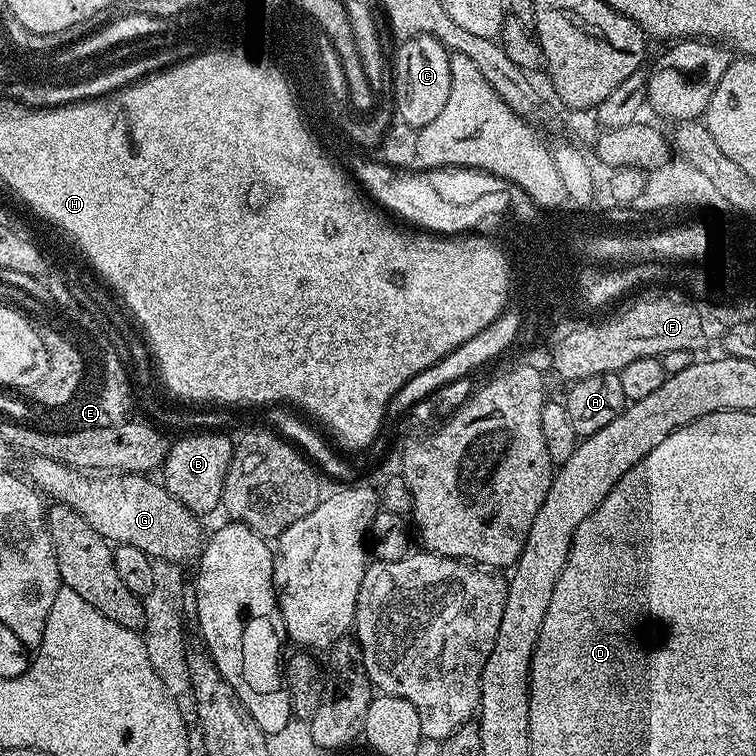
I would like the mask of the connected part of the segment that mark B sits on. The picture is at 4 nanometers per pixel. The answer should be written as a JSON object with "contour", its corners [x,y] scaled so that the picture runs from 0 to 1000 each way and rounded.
{"contour":[[[259,569],[253,574],[239,575],[239,582],[229,581],[226,593],[214,615],[216,644],[258,680],[280,677],[292,671],[296,660],[296,639],[302,618],[307,610],[308,583],[300,582],[291,569]]]}

